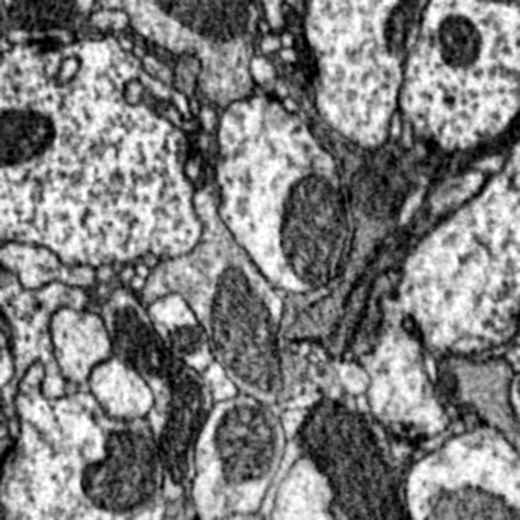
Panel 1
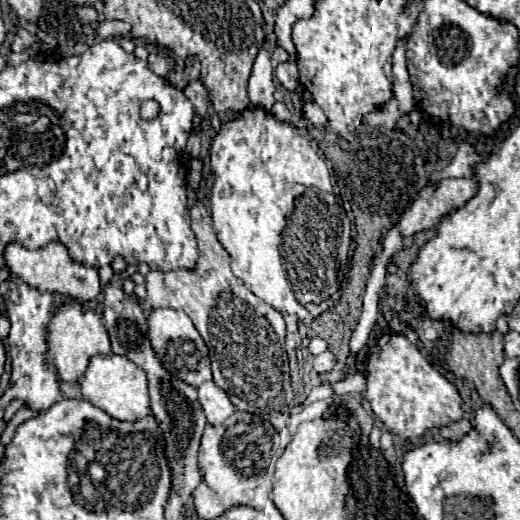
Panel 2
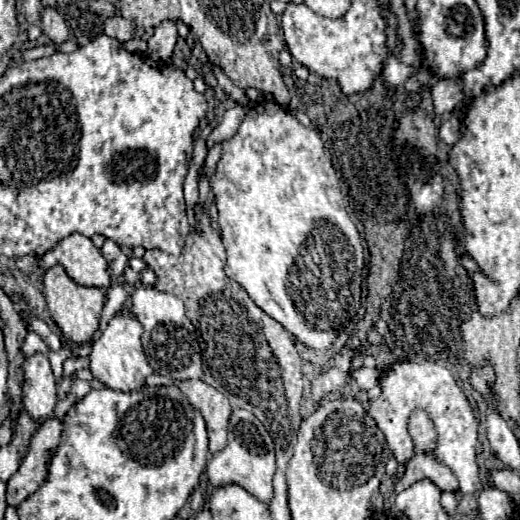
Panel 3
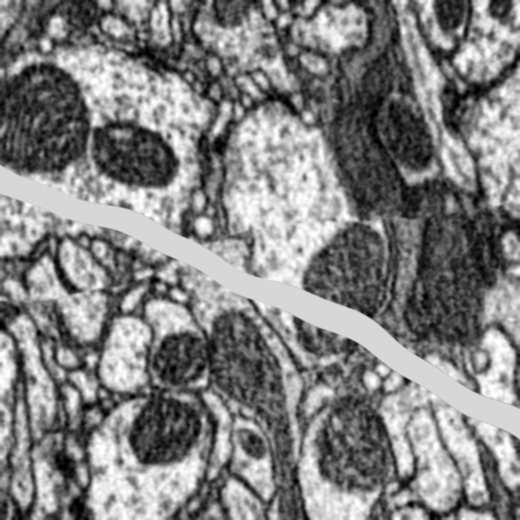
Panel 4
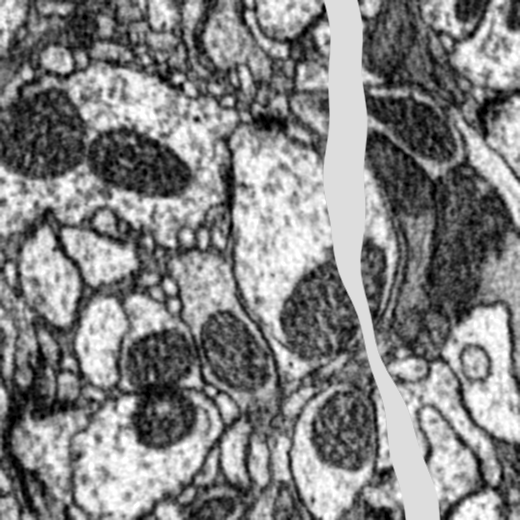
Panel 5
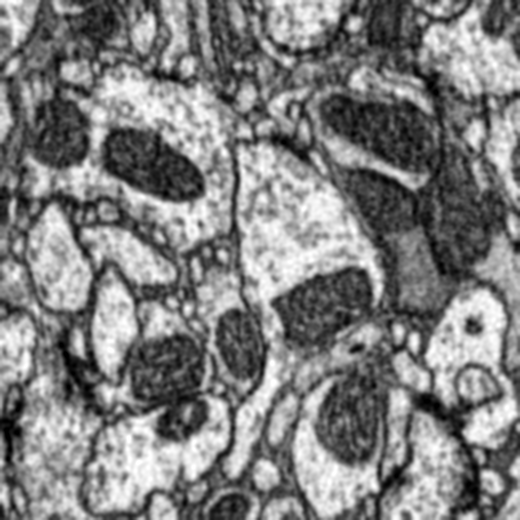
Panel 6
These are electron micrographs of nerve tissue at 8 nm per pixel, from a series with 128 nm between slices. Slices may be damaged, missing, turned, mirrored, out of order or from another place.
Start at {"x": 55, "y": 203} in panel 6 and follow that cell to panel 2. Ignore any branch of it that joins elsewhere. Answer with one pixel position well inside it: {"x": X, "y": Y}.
{"x": 76, "y": 335}

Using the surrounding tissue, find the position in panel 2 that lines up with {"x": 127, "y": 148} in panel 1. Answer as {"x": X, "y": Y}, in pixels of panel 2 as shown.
{"x": 125, "y": 154}

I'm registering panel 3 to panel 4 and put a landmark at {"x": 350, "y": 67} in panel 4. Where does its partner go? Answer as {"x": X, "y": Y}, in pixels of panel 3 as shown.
{"x": 350, "y": 83}

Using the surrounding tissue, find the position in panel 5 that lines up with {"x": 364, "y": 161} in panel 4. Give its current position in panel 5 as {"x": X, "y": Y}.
{"x": 395, "y": 159}

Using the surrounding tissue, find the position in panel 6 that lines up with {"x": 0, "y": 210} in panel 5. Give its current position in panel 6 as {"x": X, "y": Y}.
{"x": 7, "y": 208}

